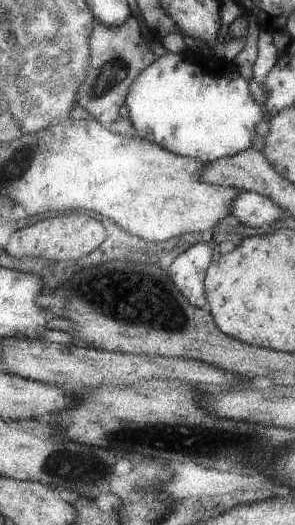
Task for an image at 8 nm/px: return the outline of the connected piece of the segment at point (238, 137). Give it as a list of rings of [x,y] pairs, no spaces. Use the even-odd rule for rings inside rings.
[[[187,49],[180,53],[168,52],[135,77],[124,104],[138,138],[206,165],[251,147],[256,124],[265,112],[249,96],[247,83],[231,62],[196,55]]]

